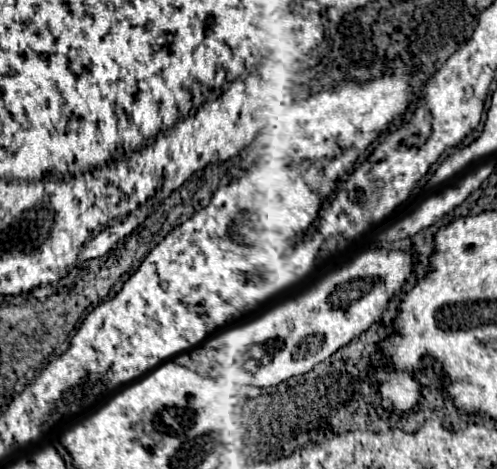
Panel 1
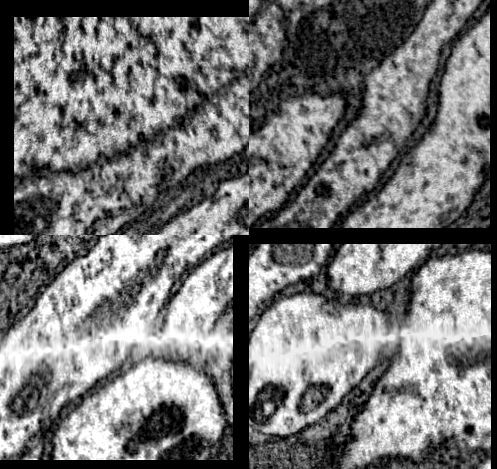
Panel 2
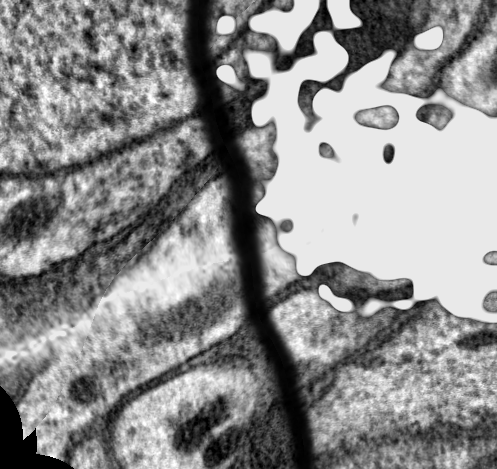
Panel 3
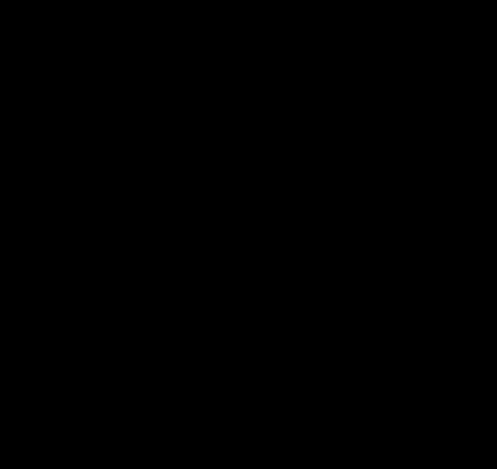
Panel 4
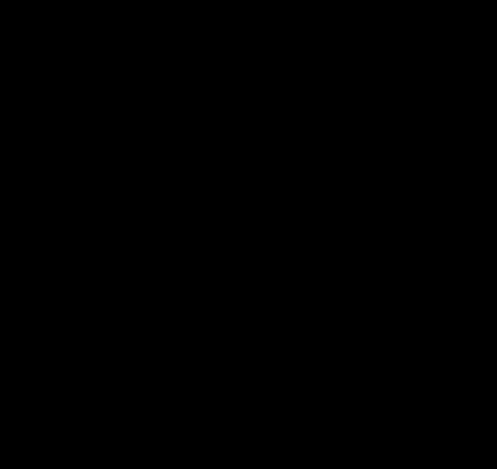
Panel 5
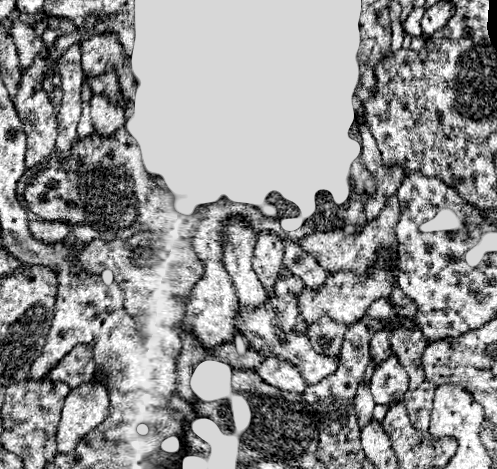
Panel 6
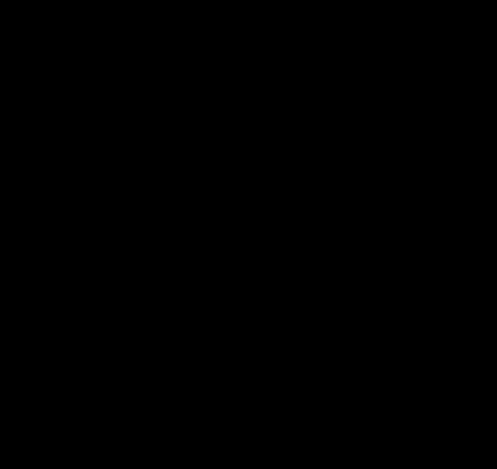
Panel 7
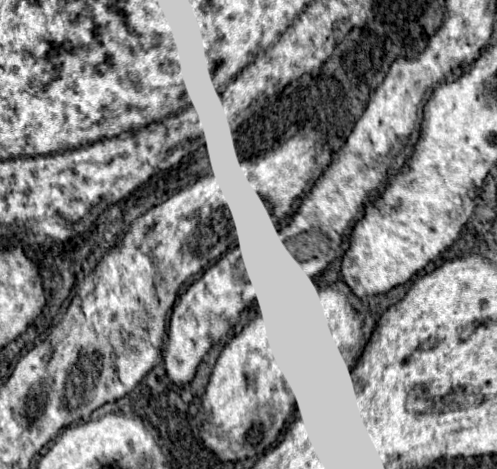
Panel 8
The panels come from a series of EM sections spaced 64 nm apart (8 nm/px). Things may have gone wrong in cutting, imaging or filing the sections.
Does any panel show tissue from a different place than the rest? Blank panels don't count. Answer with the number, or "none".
6

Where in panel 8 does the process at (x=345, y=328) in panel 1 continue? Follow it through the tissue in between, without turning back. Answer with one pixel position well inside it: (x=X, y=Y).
(x=253, y=389)

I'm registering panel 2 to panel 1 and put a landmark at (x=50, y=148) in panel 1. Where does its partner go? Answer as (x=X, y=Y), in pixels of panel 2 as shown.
(x=49, y=146)

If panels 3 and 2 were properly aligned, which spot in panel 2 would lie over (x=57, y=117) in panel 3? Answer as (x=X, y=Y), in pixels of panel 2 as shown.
(x=59, y=118)

